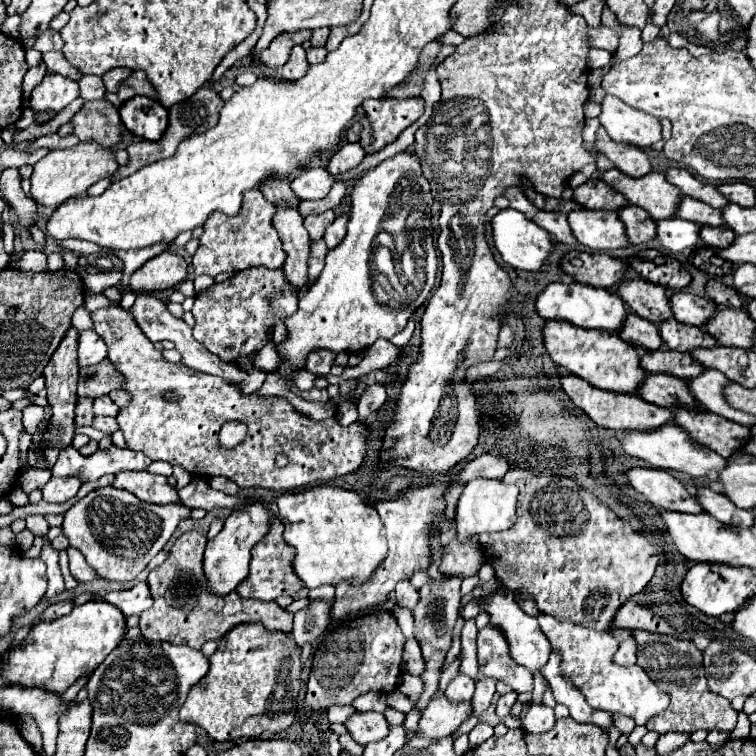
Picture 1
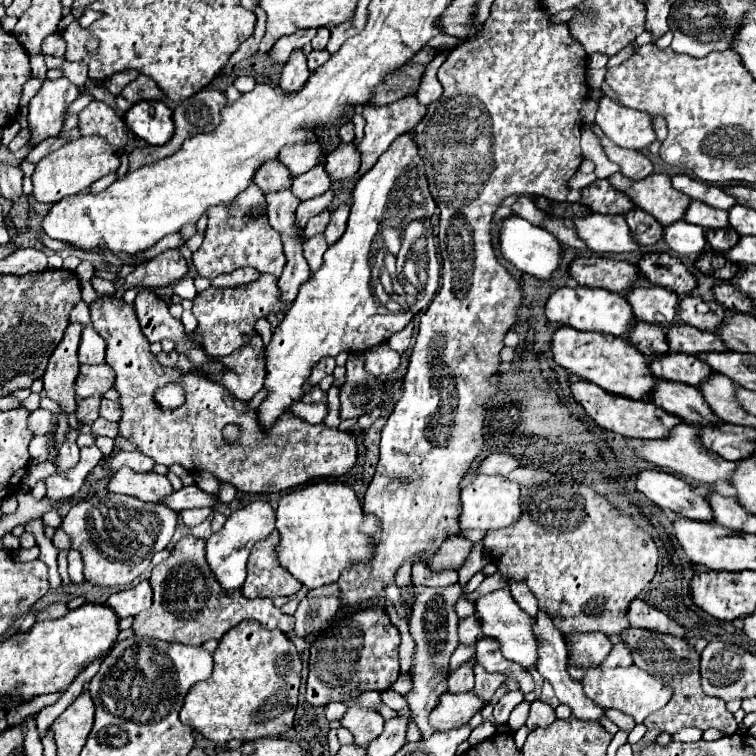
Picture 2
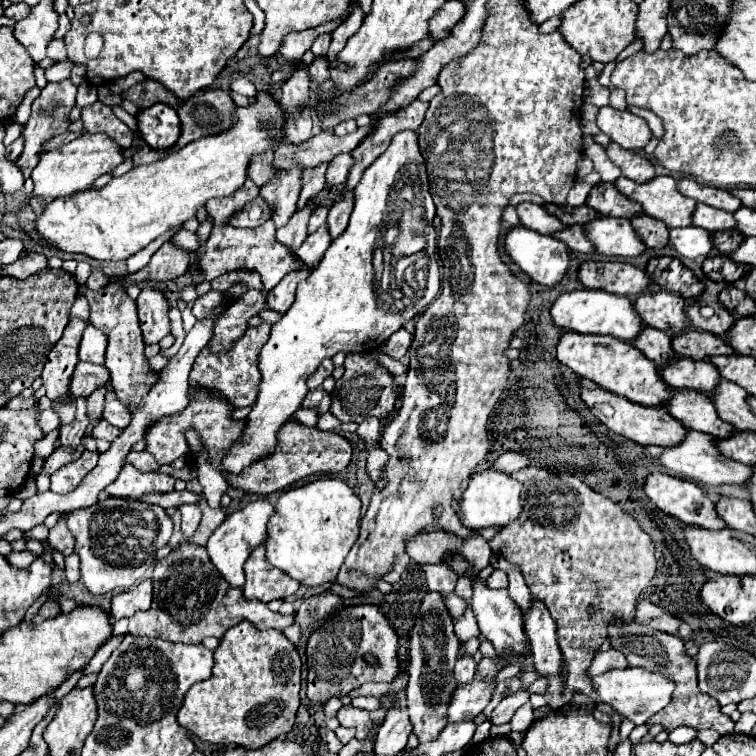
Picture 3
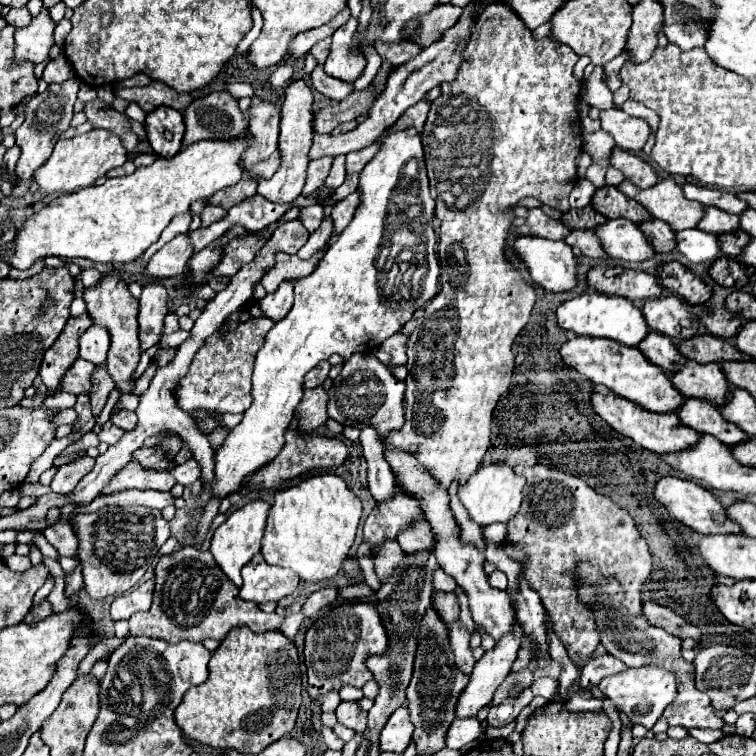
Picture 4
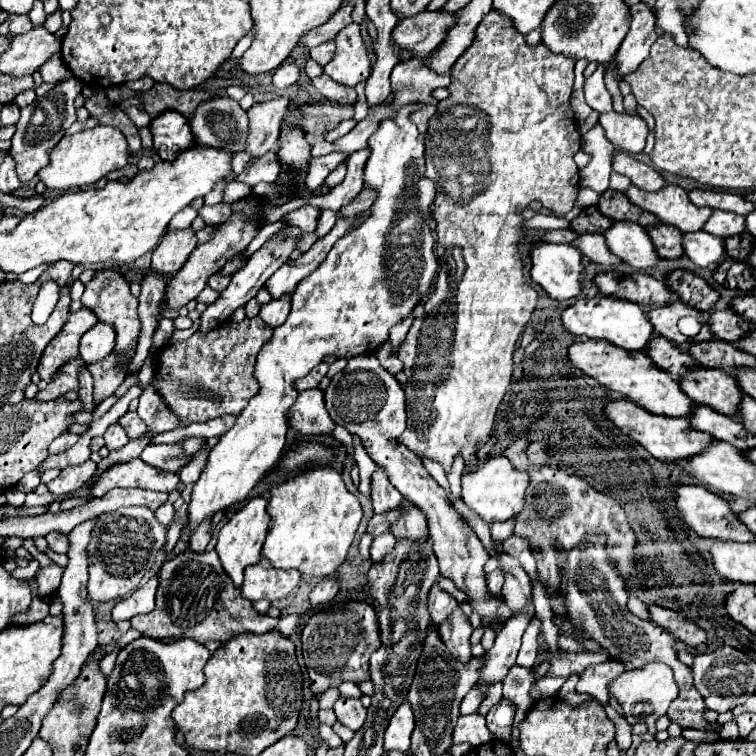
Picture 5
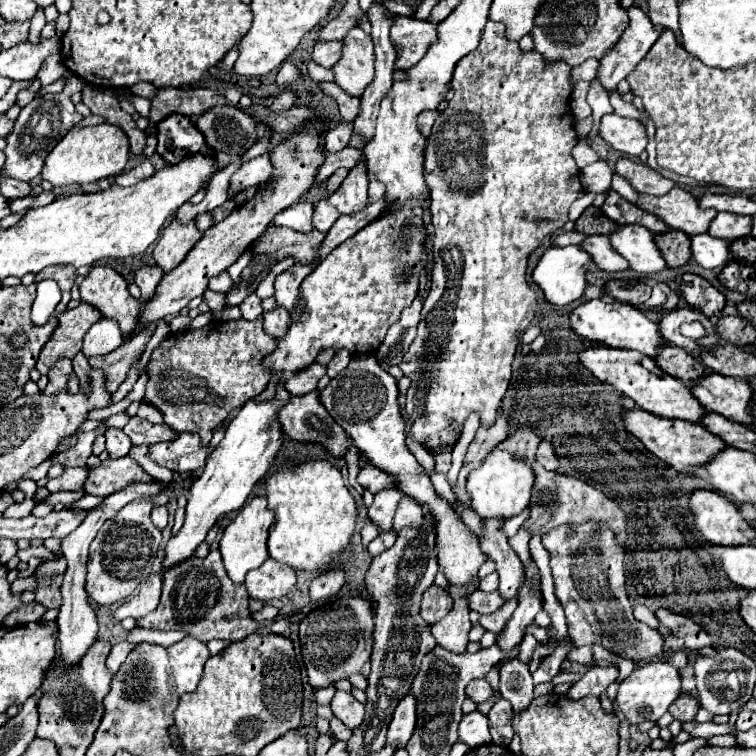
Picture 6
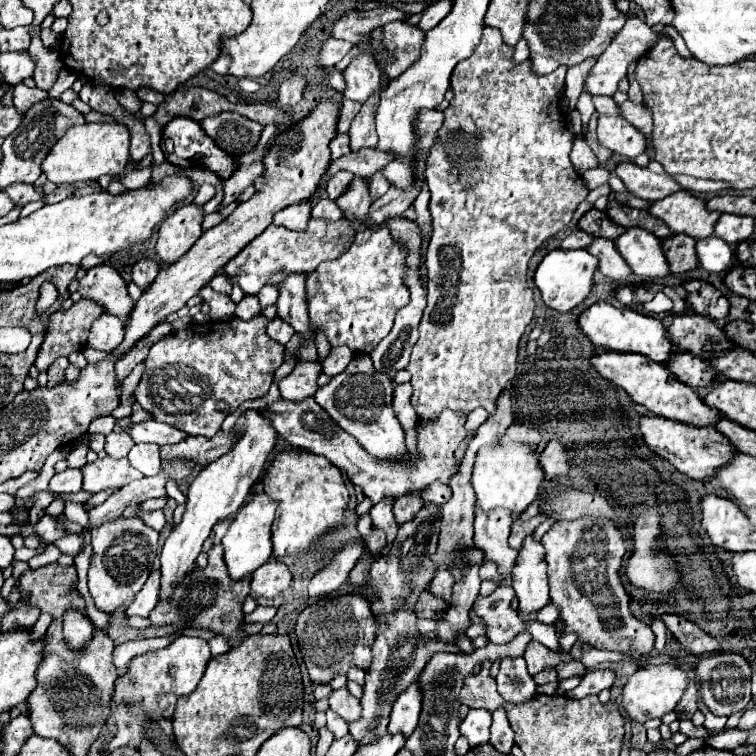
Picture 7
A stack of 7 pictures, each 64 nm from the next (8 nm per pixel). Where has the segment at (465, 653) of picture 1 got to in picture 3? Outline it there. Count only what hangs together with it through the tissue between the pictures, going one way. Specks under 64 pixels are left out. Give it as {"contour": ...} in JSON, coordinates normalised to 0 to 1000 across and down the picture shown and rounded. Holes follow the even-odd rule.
{"contour":[[[616,807],[616,812],[603,820],[601,833],[603,833],[603,841],[606,841],[608,849],[619,849],[622,844],[632,844],[635,841],[635,833],[632,833],[627,810],[624,807]]]}

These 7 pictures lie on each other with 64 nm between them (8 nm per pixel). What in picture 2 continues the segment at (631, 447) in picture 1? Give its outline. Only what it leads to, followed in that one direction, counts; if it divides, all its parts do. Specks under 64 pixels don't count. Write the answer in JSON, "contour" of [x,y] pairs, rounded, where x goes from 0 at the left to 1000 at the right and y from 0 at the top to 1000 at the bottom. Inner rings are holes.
{"contour":[[[905,558],[889,566],[889,577],[884,577],[884,582],[839,582],[836,595],[844,606],[868,614],[870,622],[878,622],[884,627],[902,627],[907,632],[915,632],[921,638],[934,638],[934,640],[942,640],[947,635],[963,635],[974,619],[971,611],[963,611],[955,603],[944,601],[942,595],[931,593],[931,587],[923,579],[921,563]]]}

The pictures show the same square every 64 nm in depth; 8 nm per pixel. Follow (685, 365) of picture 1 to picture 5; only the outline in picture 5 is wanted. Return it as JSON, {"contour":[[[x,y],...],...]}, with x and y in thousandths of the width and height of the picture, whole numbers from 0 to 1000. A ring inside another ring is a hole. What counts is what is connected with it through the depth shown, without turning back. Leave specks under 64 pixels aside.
{"contour":[[[918,484],[899,500],[899,513],[921,534],[934,534],[952,548],[971,550],[981,516],[974,503],[955,487]]]}

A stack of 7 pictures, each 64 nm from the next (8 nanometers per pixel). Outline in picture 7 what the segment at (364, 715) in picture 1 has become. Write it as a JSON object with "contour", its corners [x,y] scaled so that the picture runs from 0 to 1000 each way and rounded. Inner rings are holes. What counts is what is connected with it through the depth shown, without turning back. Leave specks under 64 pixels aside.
{"contour":[[[450,910],[450,913],[442,913],[437,921],[437,939],[452,947],[460,958],[466,958],[476,950],[479,937],[476,937],[476,926],[468,923],[460,915],[460,910]]]}

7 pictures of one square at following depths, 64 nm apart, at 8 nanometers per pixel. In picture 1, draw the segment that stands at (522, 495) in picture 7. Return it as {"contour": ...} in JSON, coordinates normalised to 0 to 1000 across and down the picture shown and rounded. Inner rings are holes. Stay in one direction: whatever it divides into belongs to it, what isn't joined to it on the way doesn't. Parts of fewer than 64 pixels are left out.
{"contour":[[[630,632],[614,643],[614,651],[603,669],[603,704],[606,714],[619,714],[624,709],[648,706],[659,701],[669,701],[683,688],[683,659],[685,646],[669,643],[661,635],[646,635],[646,632]]]}

